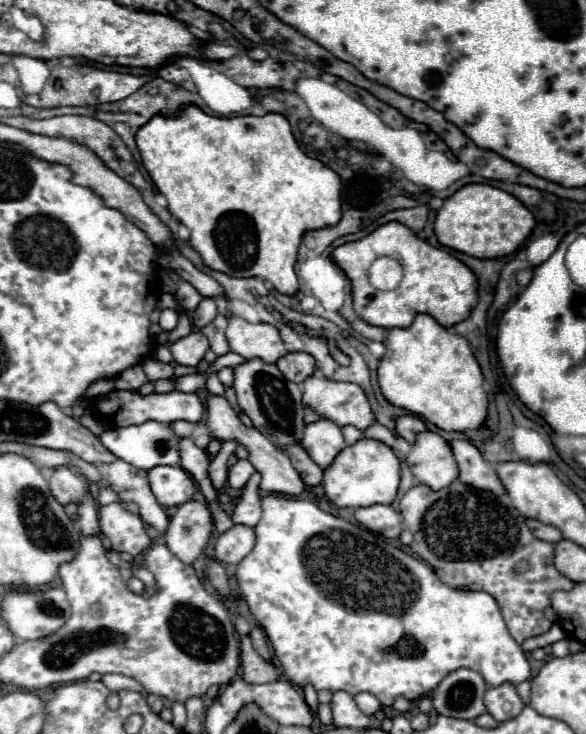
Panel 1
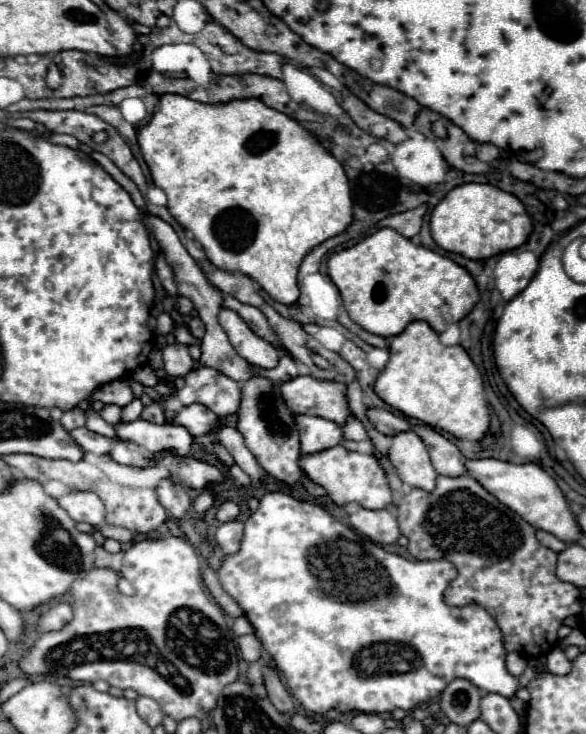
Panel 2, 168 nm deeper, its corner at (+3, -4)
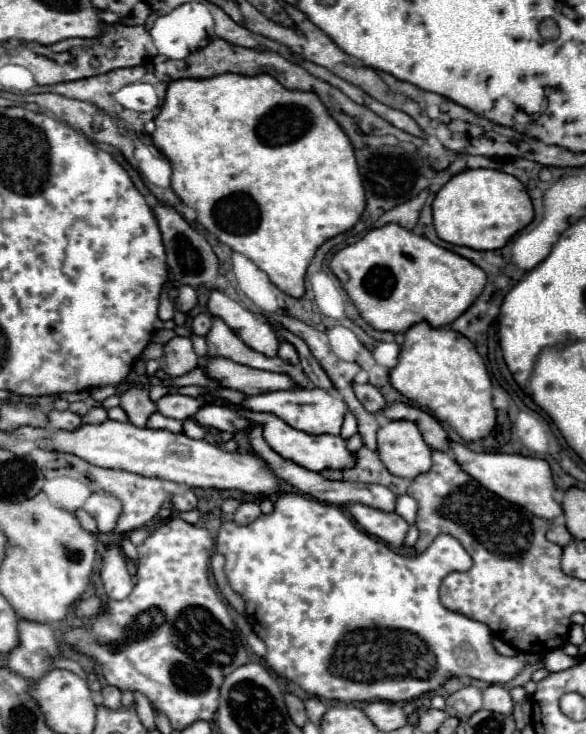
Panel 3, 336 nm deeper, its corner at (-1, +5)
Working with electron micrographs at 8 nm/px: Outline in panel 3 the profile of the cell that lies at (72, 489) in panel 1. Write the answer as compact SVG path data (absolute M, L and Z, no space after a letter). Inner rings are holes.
M94 492L86 504L82 506L96 522L98 522L98 530L100 532L112 532L116 526L116 520L120 516L120 500L110 496L110 494L102 494L102 492Z

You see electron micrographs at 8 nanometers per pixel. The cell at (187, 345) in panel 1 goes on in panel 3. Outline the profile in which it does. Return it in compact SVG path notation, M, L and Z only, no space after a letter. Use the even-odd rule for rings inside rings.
M182 336L172 338L164 346L164 362L166 362L166 368L162 368L162 370L174 378L194 370L198 366L198 356L192 348L192 340L182 338Z

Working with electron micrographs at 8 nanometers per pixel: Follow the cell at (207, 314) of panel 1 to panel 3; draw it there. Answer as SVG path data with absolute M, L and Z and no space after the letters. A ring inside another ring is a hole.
M196 314L194 320L192 320L192 330L198 336L206 336L208 330L210 330L210 326L212 326L212 320L210 320L208 314Z

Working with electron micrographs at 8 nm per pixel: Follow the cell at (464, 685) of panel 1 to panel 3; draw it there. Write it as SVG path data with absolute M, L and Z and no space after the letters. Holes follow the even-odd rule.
M468 684L446 698L446 712L456 718L468 718L482 708L482 690Z

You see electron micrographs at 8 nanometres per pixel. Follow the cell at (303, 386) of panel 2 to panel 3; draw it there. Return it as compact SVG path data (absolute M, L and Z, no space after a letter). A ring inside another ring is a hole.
M202 358L202 366L208 368L208 374L218 378L226 388L238 390L242 394L266 394L274 390L298 390L288 376L280 376L276 372L260 372L256 368L248 368L236 364L226 358Z

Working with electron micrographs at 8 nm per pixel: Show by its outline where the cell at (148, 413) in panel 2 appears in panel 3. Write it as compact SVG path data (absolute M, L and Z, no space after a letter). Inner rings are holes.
M130 388L120 396L120 406L126 410L128 418L136 426L146 426L146 420L152 412L156 412L156 404L148 398L146 388Z

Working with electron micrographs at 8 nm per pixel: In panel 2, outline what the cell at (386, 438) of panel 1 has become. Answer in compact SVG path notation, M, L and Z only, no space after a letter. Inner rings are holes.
M350 417L350 419L344 423L342 431L344 431L344 439L352 439L352 441L366 441L366 439L368 439L362 423L356 421L356 417Z

